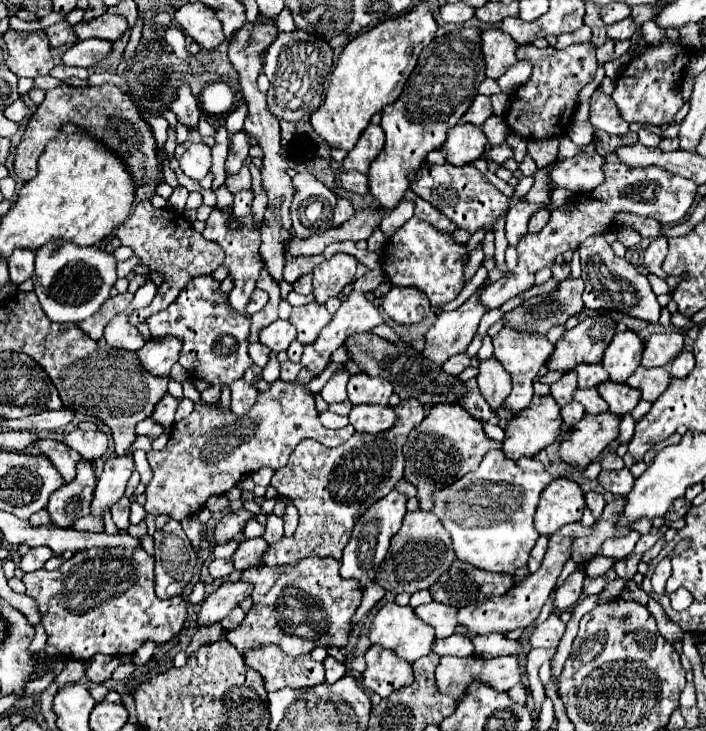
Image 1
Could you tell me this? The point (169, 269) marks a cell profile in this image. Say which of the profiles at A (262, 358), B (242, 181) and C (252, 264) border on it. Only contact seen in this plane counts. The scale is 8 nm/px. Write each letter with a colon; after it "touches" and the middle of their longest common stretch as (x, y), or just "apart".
A: apart
B: apart
C: touches (216, 244)

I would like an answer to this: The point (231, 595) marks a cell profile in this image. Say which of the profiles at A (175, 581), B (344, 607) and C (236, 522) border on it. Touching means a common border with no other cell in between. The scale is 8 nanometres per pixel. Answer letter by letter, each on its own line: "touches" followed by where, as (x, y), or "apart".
A: apart
B: touches (249, 583)
C: apart

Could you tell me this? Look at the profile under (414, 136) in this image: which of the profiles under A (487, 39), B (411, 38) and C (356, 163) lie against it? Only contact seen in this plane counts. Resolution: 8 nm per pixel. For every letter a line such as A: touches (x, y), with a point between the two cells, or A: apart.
A: touches (481, 53)
B: touches (409, 76)
C: touches (381, 150)

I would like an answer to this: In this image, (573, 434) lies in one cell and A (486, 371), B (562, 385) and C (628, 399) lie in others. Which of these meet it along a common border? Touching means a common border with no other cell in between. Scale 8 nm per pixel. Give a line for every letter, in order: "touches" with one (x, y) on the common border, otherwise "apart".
A: apart
B: apart
C: touches (614, 413)

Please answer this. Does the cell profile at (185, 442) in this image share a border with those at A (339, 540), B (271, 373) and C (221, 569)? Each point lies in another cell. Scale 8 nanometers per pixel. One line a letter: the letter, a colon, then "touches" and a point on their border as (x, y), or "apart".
A: touches (317, 441)
B: touches (269, 383)
C: apart

